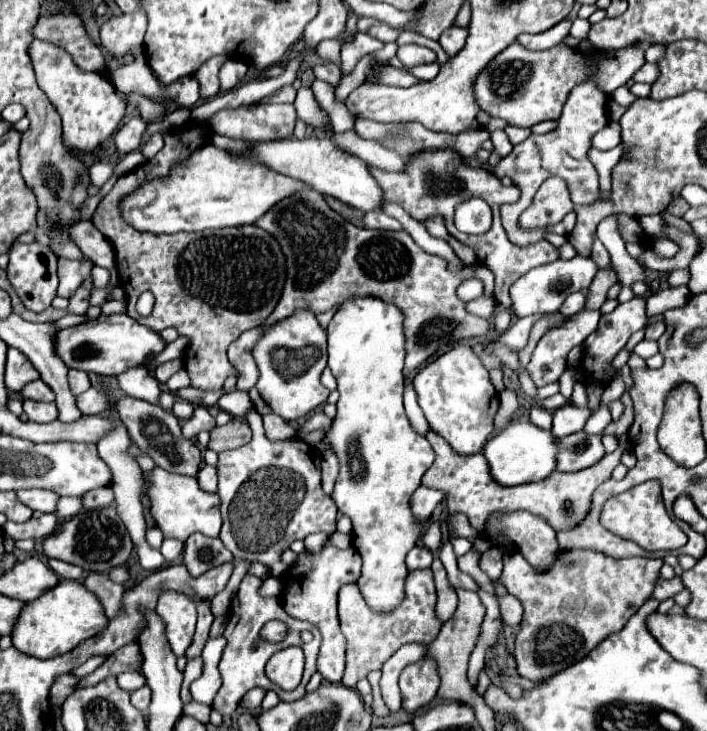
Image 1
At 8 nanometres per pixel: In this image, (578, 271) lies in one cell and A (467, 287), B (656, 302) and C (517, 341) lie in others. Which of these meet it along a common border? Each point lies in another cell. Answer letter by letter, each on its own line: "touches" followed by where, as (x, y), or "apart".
A: apart
B: apart
C: touches (528, 315)

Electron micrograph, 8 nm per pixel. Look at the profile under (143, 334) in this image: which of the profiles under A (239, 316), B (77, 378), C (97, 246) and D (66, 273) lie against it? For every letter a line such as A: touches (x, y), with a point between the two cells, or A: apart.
A: touches (141, 324)
B: touches (79, 369)
C: apart
D: apart

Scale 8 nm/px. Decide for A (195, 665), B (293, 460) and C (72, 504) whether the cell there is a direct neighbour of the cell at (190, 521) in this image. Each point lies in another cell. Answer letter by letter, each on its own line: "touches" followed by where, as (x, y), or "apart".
A: apart
B: touches (220, 513)
C: apart

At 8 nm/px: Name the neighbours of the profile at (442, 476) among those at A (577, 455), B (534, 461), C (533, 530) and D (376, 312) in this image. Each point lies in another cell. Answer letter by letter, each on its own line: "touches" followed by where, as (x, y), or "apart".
A: touches (580, 469)
B: touches (510, 485)
C: touches (518, 511)
D: touches (433, 460)

